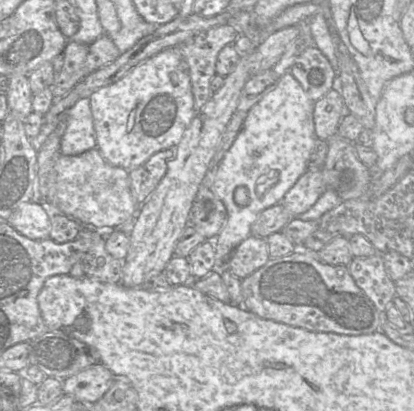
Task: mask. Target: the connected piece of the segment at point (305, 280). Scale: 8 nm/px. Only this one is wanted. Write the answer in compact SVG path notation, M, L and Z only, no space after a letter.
M297 248L294 252L270 258L266 264L241 280L242 306L255 315L313 332L364 335L381 331L380 312L356 285L348 266L322 262L317 252Z

